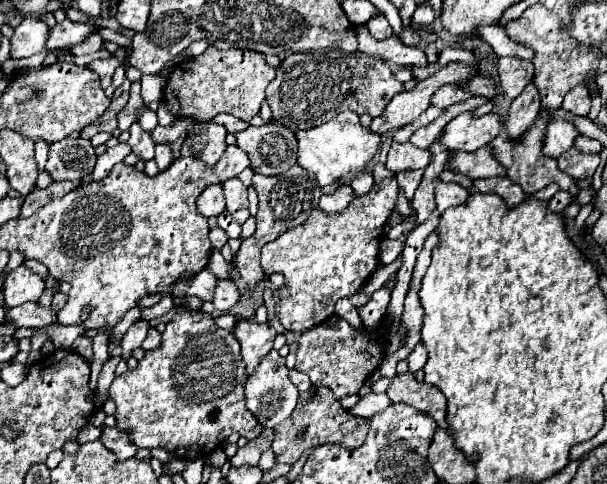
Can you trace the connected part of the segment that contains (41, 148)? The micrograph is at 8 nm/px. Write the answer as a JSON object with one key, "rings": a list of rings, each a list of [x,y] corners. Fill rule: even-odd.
{"rings":[[[38,140],[36,142],[36,166],[38,166],[38,174],[44,170],[46,156],[48,156],[48,144],[44,140]]]}

